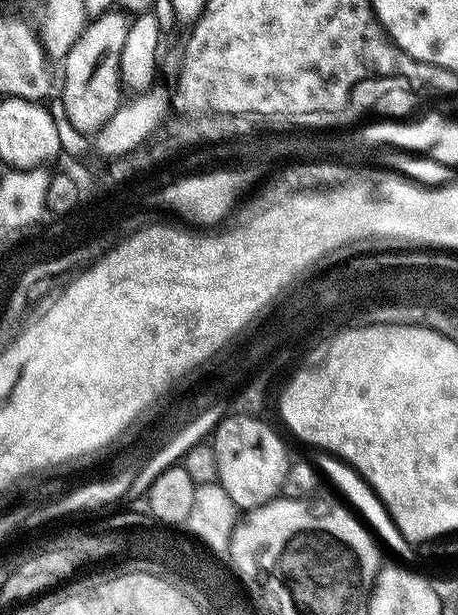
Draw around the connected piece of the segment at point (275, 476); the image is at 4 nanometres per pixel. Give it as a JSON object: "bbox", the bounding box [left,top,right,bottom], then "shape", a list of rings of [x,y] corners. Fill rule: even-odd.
{"bbox":[212,413,292,512],"shape":[[[230,413],[212,432],[218,482],[222,484],[224,493],[228,493],[228,497],[232,497],[243,512],[279,498],[285,475],[292,464],[285,441],[264,420],[262,417]]]}

